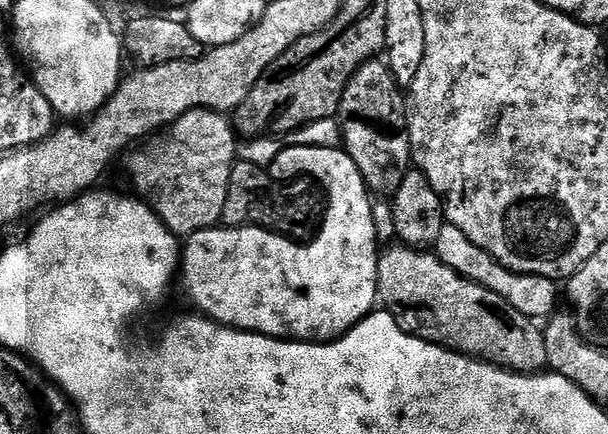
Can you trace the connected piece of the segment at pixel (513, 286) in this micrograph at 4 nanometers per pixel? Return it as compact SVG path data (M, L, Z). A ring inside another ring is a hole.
M447 223L440 231L440 239L434 244L433 252L437 253L438 258L445 265L452 267L452 271L464 275L464 279L472 283L480 283L480 287L488 287L488 291L496 291L496 295L500 295L504 303L512 303L512 307L516 307L520 315L546 319L559 308L560 285L555 278L541 277L531 273L517 273L504 267L496 258L488 255L488 251L476 247L476 243L472 243L472 239L468 239L468 235L460 231L460 227Z

